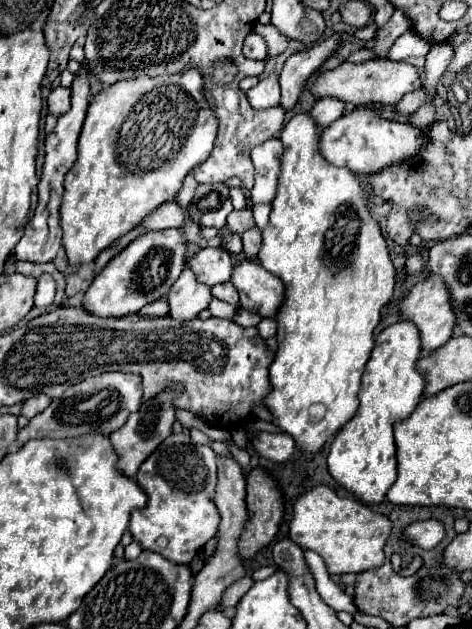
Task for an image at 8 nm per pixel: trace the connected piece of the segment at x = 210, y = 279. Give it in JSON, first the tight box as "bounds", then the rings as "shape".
{"bounds":[185,248,233,288],"shape":[[[201,248],[185,262],[187,268],[201,280],[201,284],[207,284],[209,288],[221,282],[227,282],[233,272],[233,262],[229,252],[223,248]]]}

